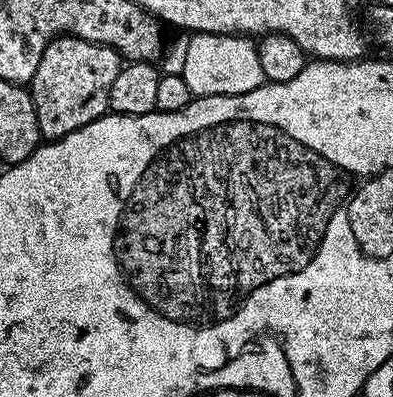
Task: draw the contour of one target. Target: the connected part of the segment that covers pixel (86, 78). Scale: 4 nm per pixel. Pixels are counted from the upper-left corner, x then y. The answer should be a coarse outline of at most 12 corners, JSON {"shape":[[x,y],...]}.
{"shape":[[52,38],[29,83],[40,135],[108,113],[119,53]]}

